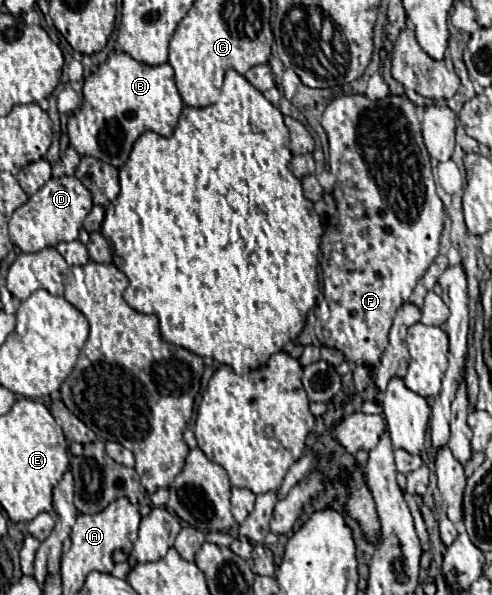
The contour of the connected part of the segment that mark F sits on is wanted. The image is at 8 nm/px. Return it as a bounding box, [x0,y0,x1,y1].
[315,94,445,368]

